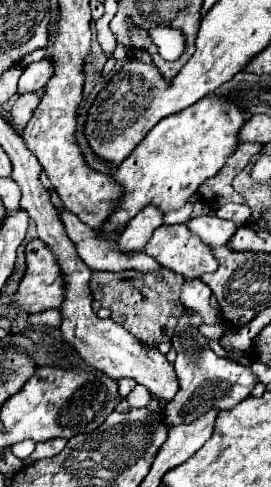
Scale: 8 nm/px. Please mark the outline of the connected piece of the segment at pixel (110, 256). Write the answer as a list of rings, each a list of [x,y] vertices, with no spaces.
[[[57,208],[59,218],[69,234],[69,238],[75,242],[77,252],[81,260],[93,270],[105,270],[105,272],[121,272],[121,270],[139,270],[139,272],[151,272],[161,268],[151,256],[147,254],[121,254],[117,244],[107,246],[103,238],[95,238],[95,230],[91,230],[87,224],[83,224],[73,212],[65,208]]]

